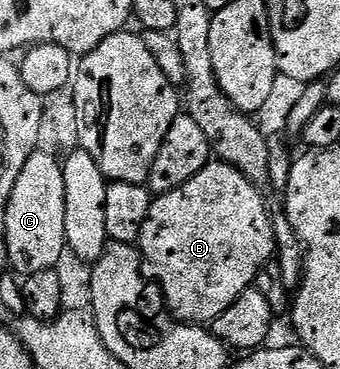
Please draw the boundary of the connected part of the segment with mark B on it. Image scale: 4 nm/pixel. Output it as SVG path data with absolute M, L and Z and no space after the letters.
M210 162L206 168L199 170L199 174L195 174L195 178L191 178L191 182L179 186L179 190L160 193L150 203L149 213L143 222L139 251L142 261L147 265L148 271L151 273L152 279L154 276L158 280L154 281L159 285L162 294L165 295L165 305L172 312L173 319L180 320L186 324L208 325L215 318L219 318L219 314L223 314L223 310L227 310L227 306L231 306L231 302L235 302L235 298L239 298L239 294L243 294L248 288L256 285L258 274L274 259L277 251L277 239L275 238L275 230L273 229L271 208L265 205L265 200L261 197L261 192L262 189L247 179L235 166L220 162Z

